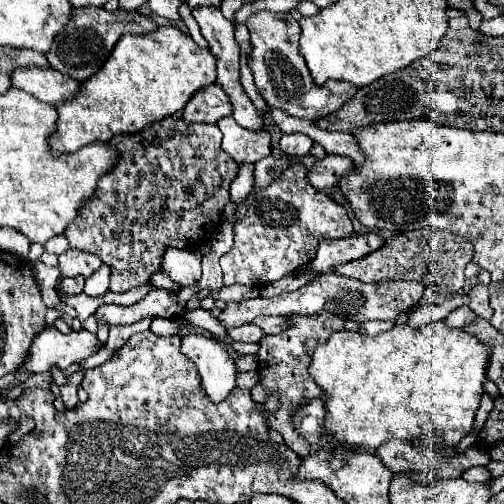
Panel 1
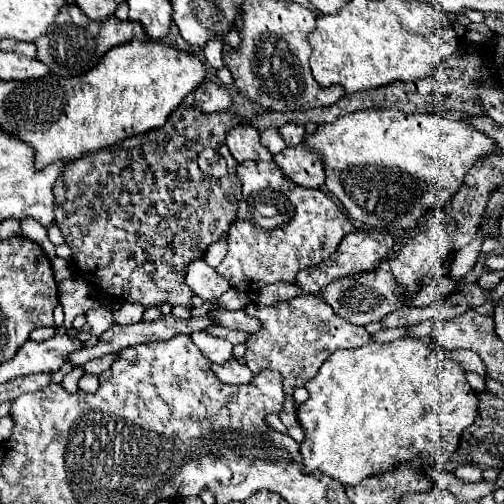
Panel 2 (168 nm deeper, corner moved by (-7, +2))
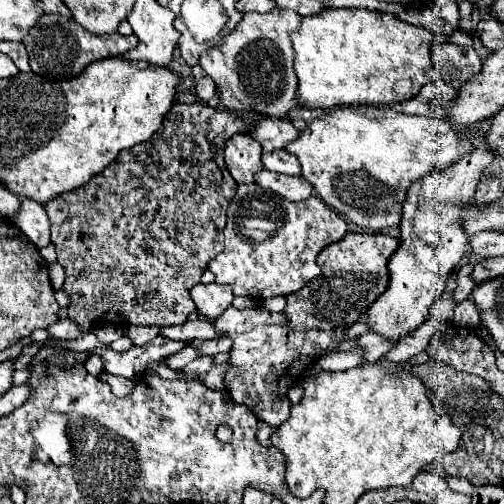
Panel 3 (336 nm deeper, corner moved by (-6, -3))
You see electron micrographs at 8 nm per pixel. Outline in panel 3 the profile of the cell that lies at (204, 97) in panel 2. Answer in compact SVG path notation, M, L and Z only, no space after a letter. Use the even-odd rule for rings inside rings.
M199 66L193 68L193 74L195 74L195 78L197 78L197 86L195 86L195 90L197 90L197 98L203 100L203 102L211 100L211 96L215 94L215 82L213 82L213 80L211 80Z

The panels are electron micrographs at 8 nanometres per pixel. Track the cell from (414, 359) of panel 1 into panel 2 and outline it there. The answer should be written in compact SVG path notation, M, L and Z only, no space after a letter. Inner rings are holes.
M410 337L384 345L368 343L352 351L336 351L304 387L308 391L308 401L296 407L296 419L306 435L300 443L304 461L302 473L326 473L328 477L338 479L344 487L358 485L372 475L388 473L402 463L412 463L420 455L450 457L460 445L462 431L470 427L478 415L476 393L468 385L464 369L448 357L440 357L422 339Z

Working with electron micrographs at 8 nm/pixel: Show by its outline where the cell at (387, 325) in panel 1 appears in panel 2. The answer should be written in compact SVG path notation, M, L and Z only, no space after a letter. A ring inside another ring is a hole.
M298 295L276 307L250 303L244 307L244 311L262 323L262 329L258 333L250 333L246 339L246 365L254 373L260 373L262 369L276 369L282 375L284 409L280 411L280 421L286 425L292 439L302 441L304 433L300 433L296 417L292 417L292 409L296 409L292 391L304 385L307 379L306 369L319 369L336 349L356 349L369 343L372 335L363 326L352 325L346 319L338 317L332 307L316 295Z

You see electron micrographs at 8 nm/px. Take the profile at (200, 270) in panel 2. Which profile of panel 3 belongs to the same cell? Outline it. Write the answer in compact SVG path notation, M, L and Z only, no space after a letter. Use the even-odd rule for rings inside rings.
M195 284L191 288L191 298L199 310L199 314L209 316L209 318L217 318L223 314L223 310L227 306L231 306L233 300L233 292L231 286L225 284Z

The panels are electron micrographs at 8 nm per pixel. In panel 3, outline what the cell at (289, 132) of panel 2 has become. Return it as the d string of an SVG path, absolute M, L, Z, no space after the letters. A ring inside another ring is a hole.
M263 116L261 124L253 128L251 136L261 142L263 152L271 152L275 148L283 148L295 138L299 138L299 130L287 118L269 118Z

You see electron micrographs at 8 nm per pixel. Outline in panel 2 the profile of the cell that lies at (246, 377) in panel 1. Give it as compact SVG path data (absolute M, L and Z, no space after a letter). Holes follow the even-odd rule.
M228 359L226 363L220 363L220 365L212 363L212 371L216 373L216 377L218 377L220 381L232 383L232 385L248 383L248 381L254 377L254 373L252 373L246 365L238 363L236 359Z

